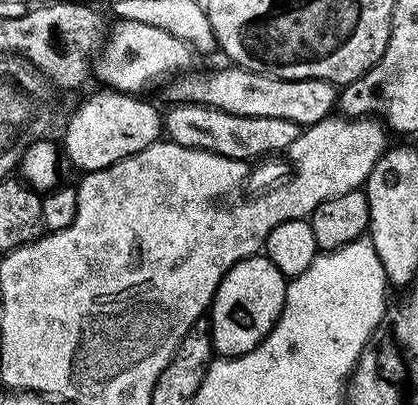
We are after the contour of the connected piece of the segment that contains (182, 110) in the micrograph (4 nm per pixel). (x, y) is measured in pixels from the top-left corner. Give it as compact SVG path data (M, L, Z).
M177 103L172 106L173 110L170 113L166 112L163 117L163 133L167 138L170 137L171 140L174 141L177 147L191 147L194 151L201 151L201 149L206 149L207 152L213 153L212 155L216 155L217 157L230 157L231 159L235 159L236 161L248 162L250 160L249 157L257 157L256 159L264 158L266 155L273 155L277 152L276 149L280 149L280 151L285 151L288 149L289 145L295 143L298 134L299 127L295 123L291 123L285 119L267 119L266 117L244 117L243 115L231 115L227 111L219 111L218 109L213 109L209 105L194 105L192 103Z

